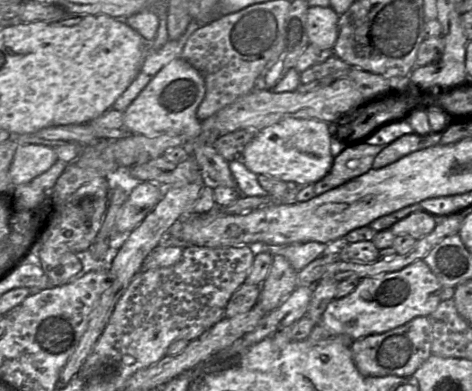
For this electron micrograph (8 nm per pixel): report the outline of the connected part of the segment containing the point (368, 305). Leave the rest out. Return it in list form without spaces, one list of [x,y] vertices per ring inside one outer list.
[[[420,259],[399,271],[362,278],[353,292],[328,304],[319,323],[354,340],[384,333],[415,317],[430,316],[441,302],[443,288],[427,263]]]

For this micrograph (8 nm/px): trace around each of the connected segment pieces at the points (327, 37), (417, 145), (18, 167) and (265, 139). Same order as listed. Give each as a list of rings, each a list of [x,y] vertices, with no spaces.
[[[311,6],[307,12],[309,43],[321,49],[332,49],[338,37],[339,15],[329,6]]]
[[[406,134],[390,143],[373,162],[373,169],[383,168],[418,150],[441,145],[442,134]]]
[[[38,144],[20,145],[9,167],[9,177],[13,186],[30,183],[38,175],[47,171],[57,160],[54,148]]]
[[[288,118],[256,132],[246,146],[242,162],[255,174],[268,174],[285,182],[305,186],[321,180],[330,171],[334,156],[330,124],[313,119]]]

